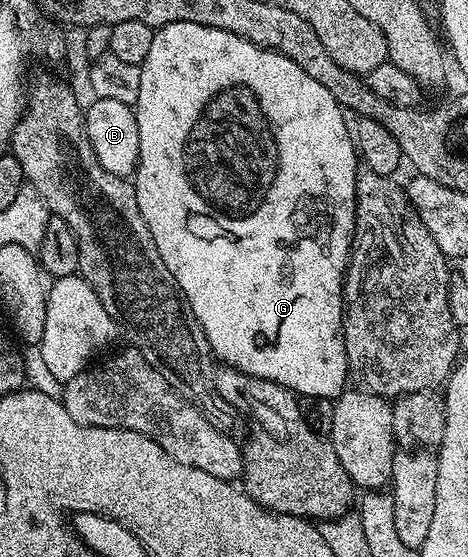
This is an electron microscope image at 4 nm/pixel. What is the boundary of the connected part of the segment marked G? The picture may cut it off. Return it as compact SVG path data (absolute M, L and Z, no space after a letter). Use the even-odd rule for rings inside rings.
M171 22L156 29L151 51L139 67L139 98L135 105L139 122L139 162L131 183L139 202L139 214L143 214L143 222L147 222L151 238L155 238L155 246L167 270L177 277L199 326L203 326L210 353L222 365L237 368L249 376L282 384L294 394L324 396L330 391L328 388L344 389L347 384L345 379L350 379L351 369L345 349L343 289L357 213L355 182L359 153L351 135L351 124L345 121L346 113L341 103L331 94L331 90L315 82L307 70L299 70L291 58L271 48L260 48L258 44L227 30L199 26L199 22Z

